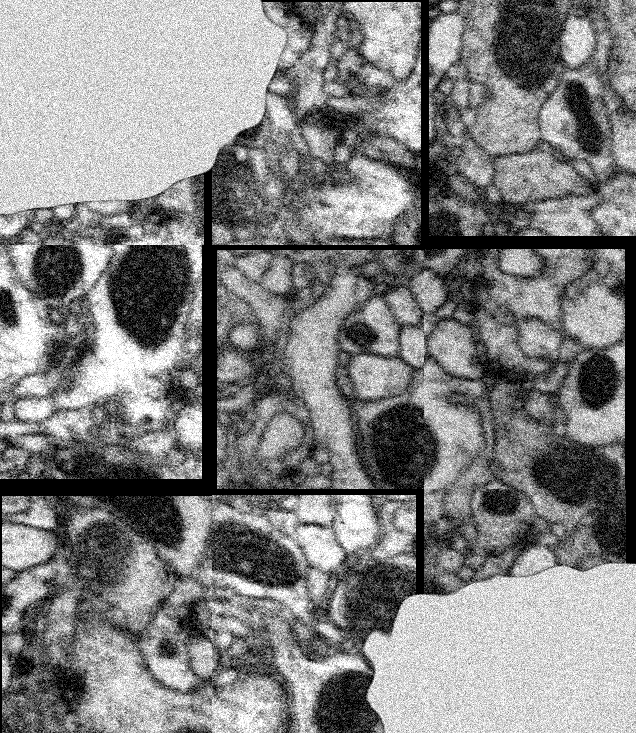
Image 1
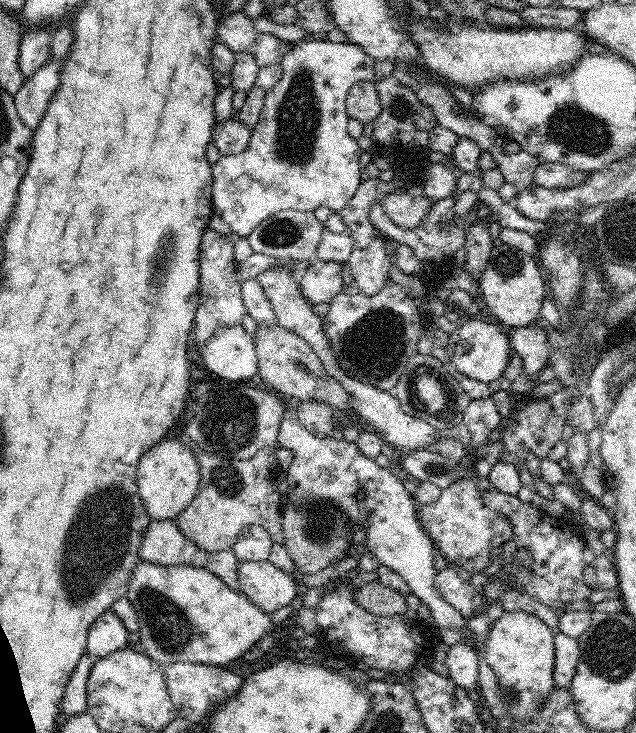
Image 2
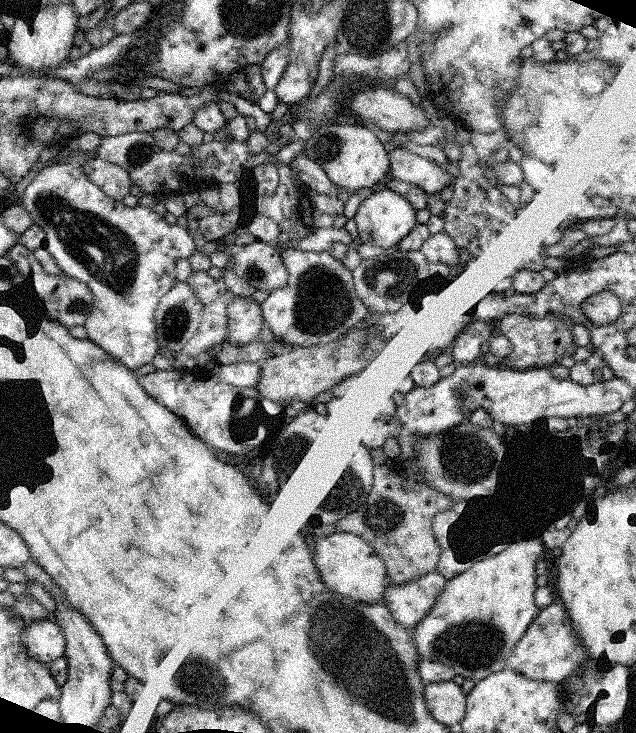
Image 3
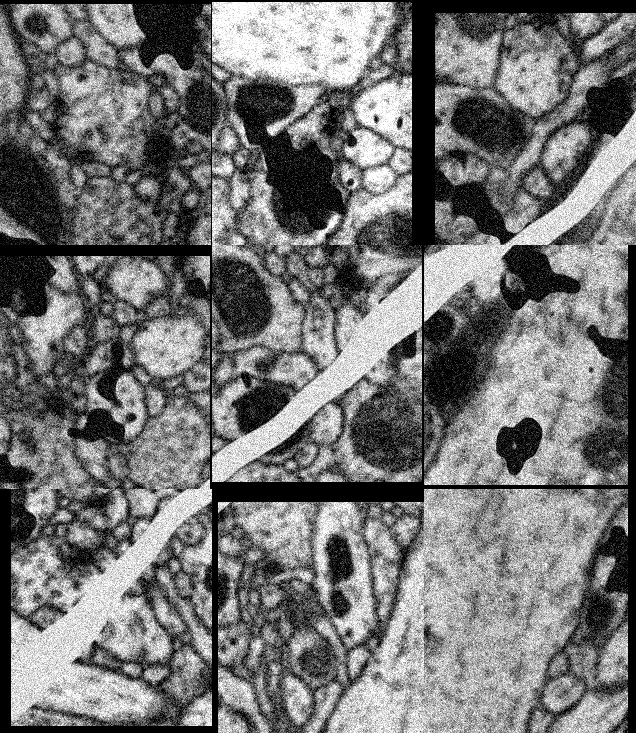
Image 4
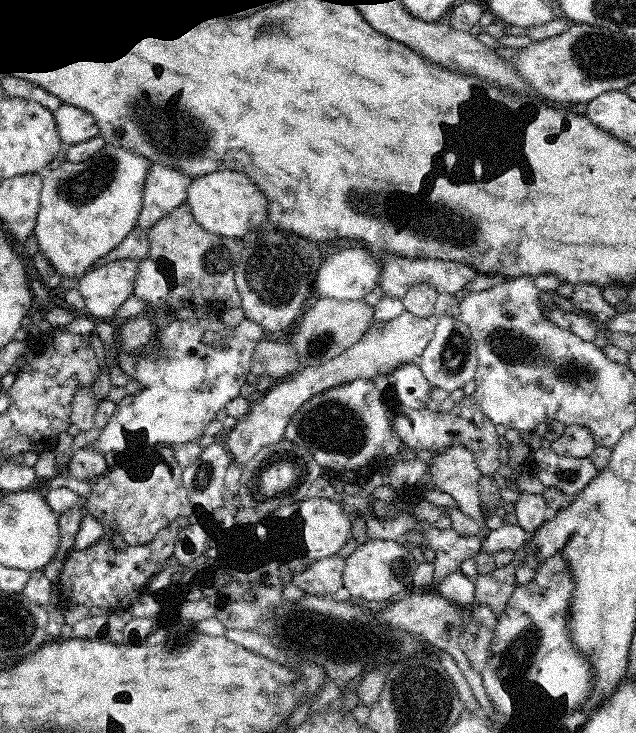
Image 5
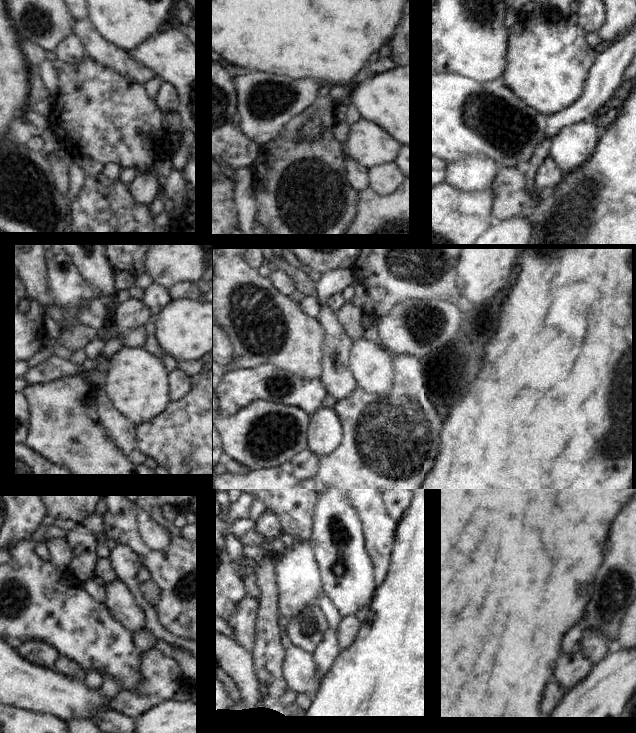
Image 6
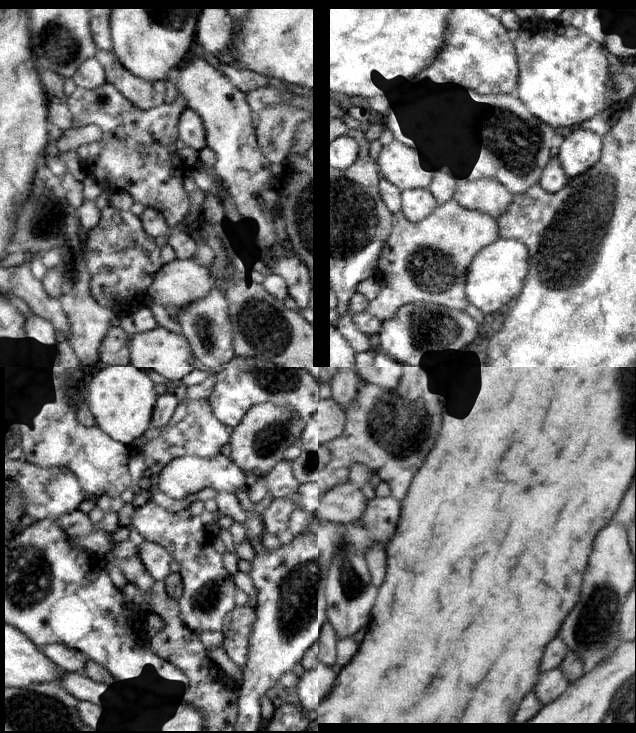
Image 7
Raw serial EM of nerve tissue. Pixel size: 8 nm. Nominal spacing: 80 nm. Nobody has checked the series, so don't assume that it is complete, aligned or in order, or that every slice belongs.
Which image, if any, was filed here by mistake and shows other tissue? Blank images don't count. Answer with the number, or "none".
1

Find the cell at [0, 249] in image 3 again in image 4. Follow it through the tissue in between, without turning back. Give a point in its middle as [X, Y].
[298, 697]

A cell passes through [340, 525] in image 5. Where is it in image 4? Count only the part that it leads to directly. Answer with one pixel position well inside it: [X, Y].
[169, 346]

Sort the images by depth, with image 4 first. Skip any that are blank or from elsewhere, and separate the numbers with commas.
4, 6, 7, 3, 2, 5

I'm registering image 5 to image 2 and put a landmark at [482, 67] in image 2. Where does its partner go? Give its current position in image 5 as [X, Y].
[598, 561]

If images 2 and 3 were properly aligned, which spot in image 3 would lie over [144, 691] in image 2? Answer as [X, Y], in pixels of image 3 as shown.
[510, 702]

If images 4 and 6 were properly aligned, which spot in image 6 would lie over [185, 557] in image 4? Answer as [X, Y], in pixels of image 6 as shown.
[150, 563]

